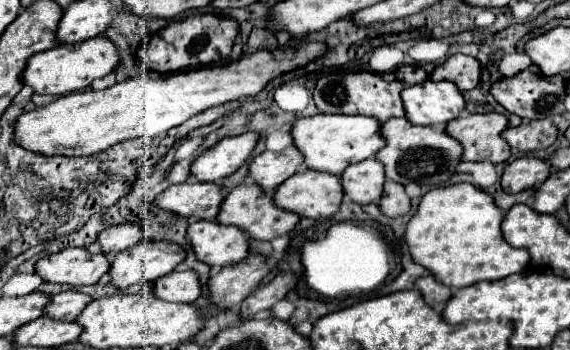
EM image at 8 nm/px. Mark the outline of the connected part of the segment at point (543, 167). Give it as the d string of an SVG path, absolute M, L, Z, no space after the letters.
M520 157L504 169L502 187L506 193L520 193L524 189L540 187L548 179L552 165L540 157Z

